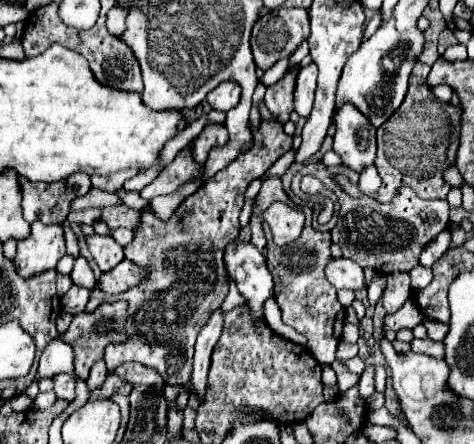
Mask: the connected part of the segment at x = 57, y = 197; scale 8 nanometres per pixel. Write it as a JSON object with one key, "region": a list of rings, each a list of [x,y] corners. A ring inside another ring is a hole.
{"region":[[[81,172],[58,182],[30,182],[22,178],[22,208],[28,222],[40,220],[44,224],[62,224],[68,216],[68,206],[76,196],[90,190],[90,176]]]}

